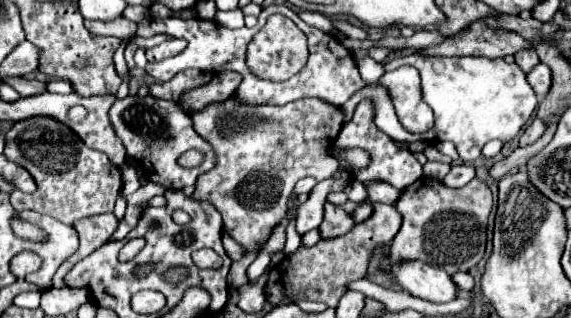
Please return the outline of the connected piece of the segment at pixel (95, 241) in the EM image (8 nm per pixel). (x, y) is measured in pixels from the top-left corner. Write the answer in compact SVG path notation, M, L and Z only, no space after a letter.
M114 213L94 215L94 217L86 217L86 219L78 221L78 223L74 223L74 229L76 229L78 235L80 235L80 247L78 247L78 251L76 251L72 257L68 257L68 259L60 265L60 271L54 275L52 287L56 287L56 289L66 287L66 285L64 285L66 273L68 273L78 261L82 261L86 255L90 255L92 251L96 251L98 247L102 247L102 245L110 239L110 235L116 231L116 227L118 227L118 219L114 217Z

